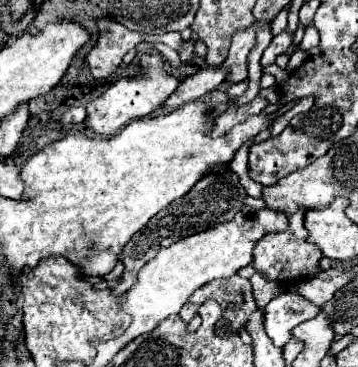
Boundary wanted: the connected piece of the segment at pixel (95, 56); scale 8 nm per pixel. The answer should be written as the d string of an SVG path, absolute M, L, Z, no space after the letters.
M101 19L99 21L99 41L87 55L87 63L91 67L93 77L97 81L107 79L121 65L123 55L131 47L136 47L143 41L153 45L164 43L176 51L184 44L184 40L178 32L169 32L159 36L149 35L131 31L113 19Z

